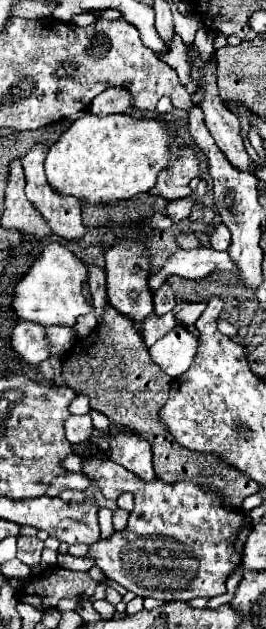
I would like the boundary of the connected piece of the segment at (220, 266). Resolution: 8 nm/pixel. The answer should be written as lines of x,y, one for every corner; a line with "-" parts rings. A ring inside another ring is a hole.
197,248
197,250
177,250
165,266
149,278
149,290
157,292
169,276
187,276
201,280
213,272
227,272
237,278
237,266
227,252
215,252
211,248

